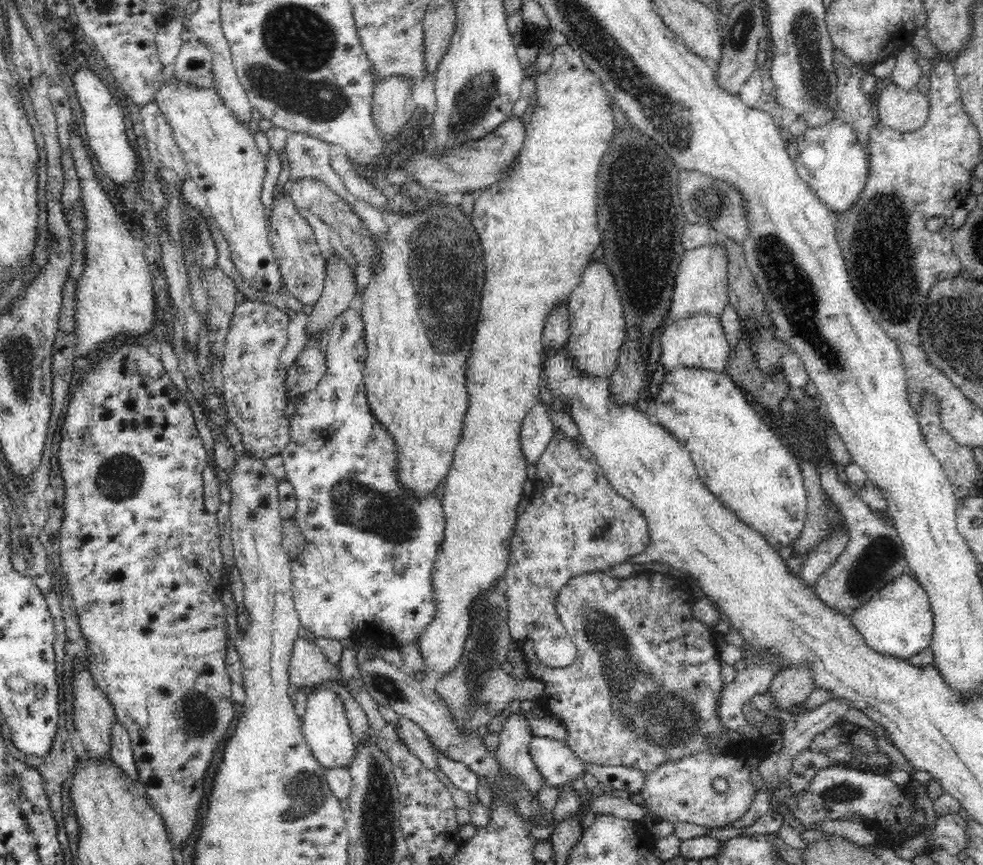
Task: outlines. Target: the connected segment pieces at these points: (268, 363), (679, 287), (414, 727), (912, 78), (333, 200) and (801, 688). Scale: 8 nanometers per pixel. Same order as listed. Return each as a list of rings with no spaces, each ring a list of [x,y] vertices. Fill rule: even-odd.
[[[241,299],[234,309],[231,325],[225,338],[225,346],[222,357],[222,372],[224,389],[223,396],[227,404],[226,409],[229,420],[234,424],[234,428],[240,432],[241,441],[245,450],[256,455],[257,458],[270,458],[280,454],[290,443],[290,419],[284,415],[287,408],[288,397],[284,382],[287,377],[282,375],[280,369],[280,354],[288,342],[288,315],[276,306],[262,301],[252,301],[250,299]]]
[[[700,245],[698,248],[685,251],[680,268],[676,272],[676,286],[668,308],[668,318],[663,319],[662,328],[666,328],[672,321],[696,312],[711,312],[712,315],[721,317],[724,307],[729,302],[728,266],[727,248],[724,245]]]
[[[399,718],[400,738],[410,751],[428,767],[435,771],[438,766],[438,759],[434,754],[434,749],[430,746],[425,732],[418,726],[418,723],[410,721],[408,718]]]
[[[906,44],[896,52],[896,63],[891,73],[892,84],[906,92],[916,87],[923,75],[917,63],[918,54],[920,53],[912,44]]]
[[[302,178],[302,180],[296,180],[296,182],[292,185],[290,195],[298,209],[304,210],[305,213],[308,210],[312,213],[316,213],[322,220],[331,225],[332,230],[336,232],[336,236],[338,236],[338,238],[343,241],[344,245],[346,245],[346,247],[348,247],[358,258],[358,261],[361,263],[359,268],[361,275],[366,274],[368,267],[370,267],[371,271],[371,264],[375,261],[375,256],[373,256],[373,248],[376,247],[376,243],[374,243],[374,239],[363,236],[361,233],[359,216],[353,212],[351,207],[348,207],[348,204],[343,202],[340,195],[334,194],[324,184],[324,182],[321,180],[316,180],[315,178]]]
[[[796,664],[774,676],[767,691],[781,711],[795,709],[812,694],[814,681],[810,668],[811,664]]]

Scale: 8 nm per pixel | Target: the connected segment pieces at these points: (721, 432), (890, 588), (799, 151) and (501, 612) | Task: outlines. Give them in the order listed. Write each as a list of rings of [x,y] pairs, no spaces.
[[[704,367],[669,368],[652,404],[653,417],[689,452],[697,474],[708,490],[779,550],[792,546],[799,537],[806,520],[807,492],[796,457],[742,392],[727,373]]]
[[[904,573],[874,593],[870,600],[852,612],[850,618],[856,629],[864,636],[863,640],[875,652],[906,659],[930,647],[933,640],[934,616],[931,602],[923,586],[911,574]]]
[[[836,118],[818,129],[807,129],[802,136],[796,138],[793,145],[798,175],[835,216],[854,207],[867,182],[868,156],[857,140],[852,126]]]
[[[503,581],[496,582],[497,586],[488,595],[480,596],[476,607],[472,608],[472,627],[468,628],[469,638],[458,666],[432,684],[437,696],[443,700],[444,707],[456,717],[459,732],[467,731],[472,734],[480,726],[489,724],[513,700],[528,699],[536,702],[544,694],[543,682],[534,678],[516,680],[502,670],[512,639],[506,626],[508,599],[504,595],[504,584]]]

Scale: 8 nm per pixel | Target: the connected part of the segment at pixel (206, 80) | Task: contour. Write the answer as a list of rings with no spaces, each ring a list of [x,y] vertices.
[[[192,33],[188,42],[182,42],[170,71],[175,76],[194,87],[213,86],[211,50],[205,42],[199,42]]]

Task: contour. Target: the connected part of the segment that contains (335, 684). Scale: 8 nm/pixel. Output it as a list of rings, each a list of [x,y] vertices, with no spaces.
[[[326,680],[326,682],[320,682],[313,686],[301,686],[294,690],[299,690],[305,694],[309,694],[318,685],[328,684],[328,687],[332,691],[338,693],[338,697],[342,699],[343,705],[348,716],[349,725],[351,726],[353,741],[355,744],[359,744],[362,740],[368,742],[370,738],[370,725],[366,712],[362,709],[362,705],[356,701],[356,699],[347,691],[346,686],[340,680]]]

